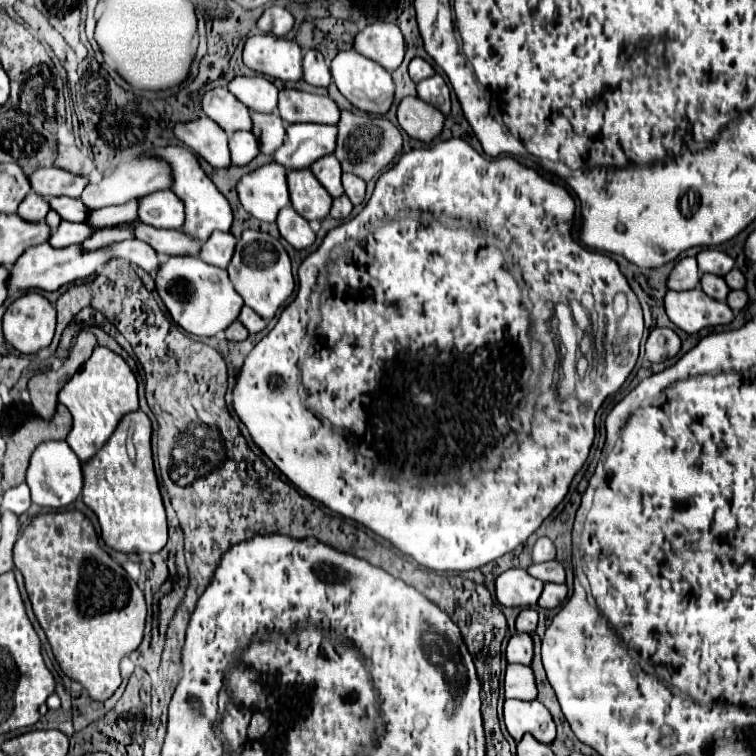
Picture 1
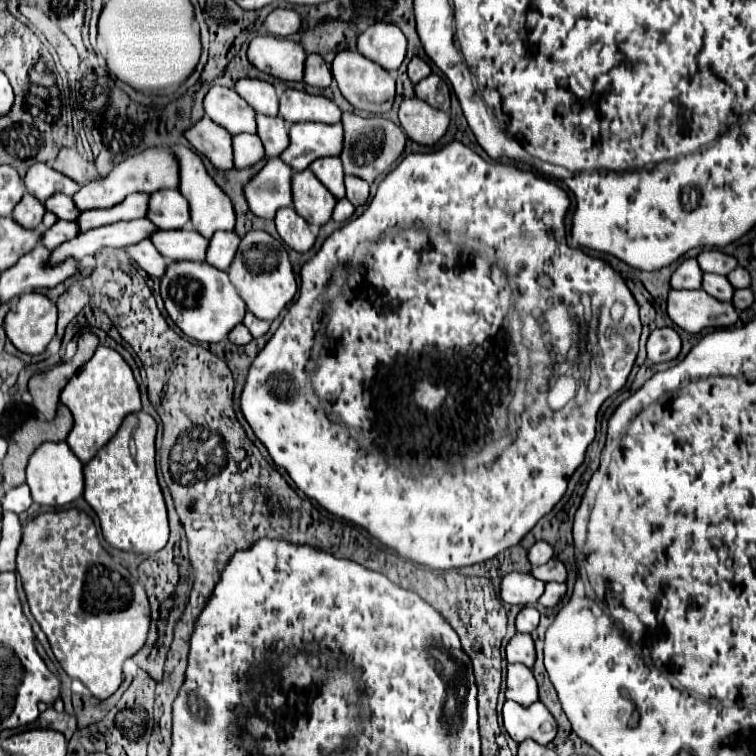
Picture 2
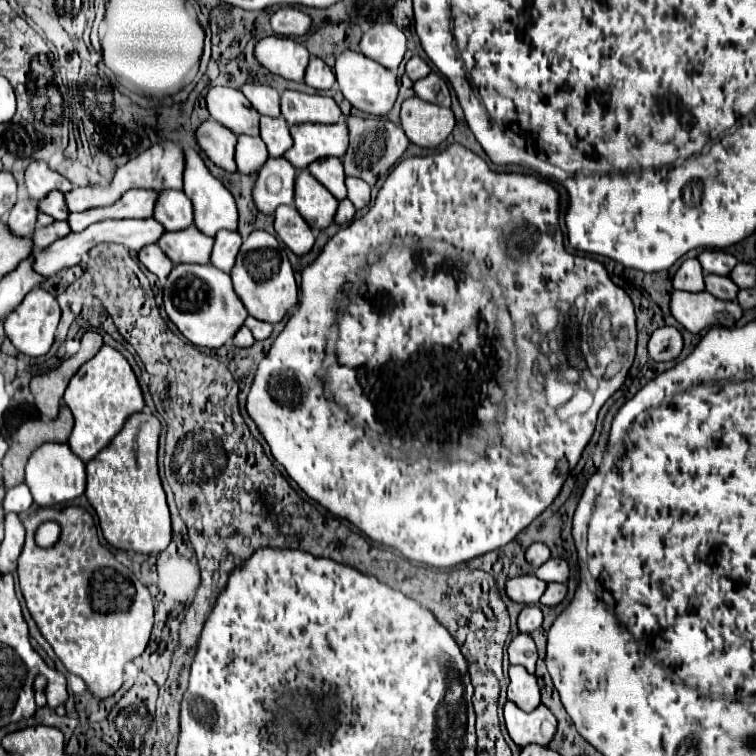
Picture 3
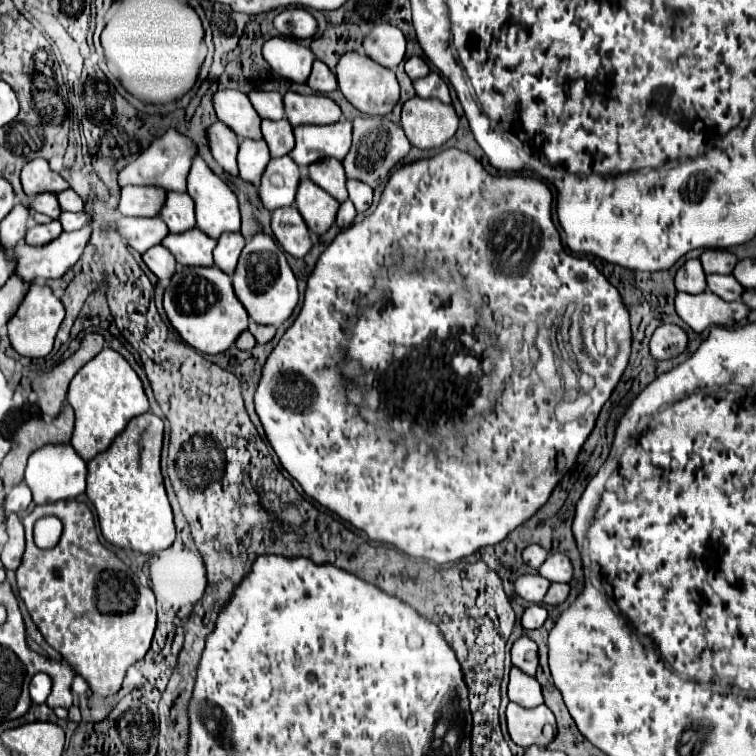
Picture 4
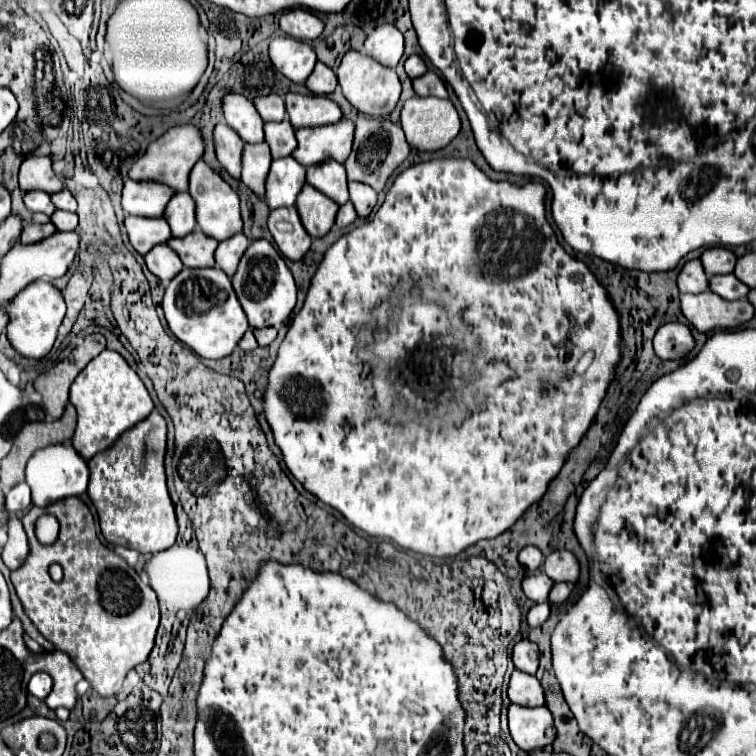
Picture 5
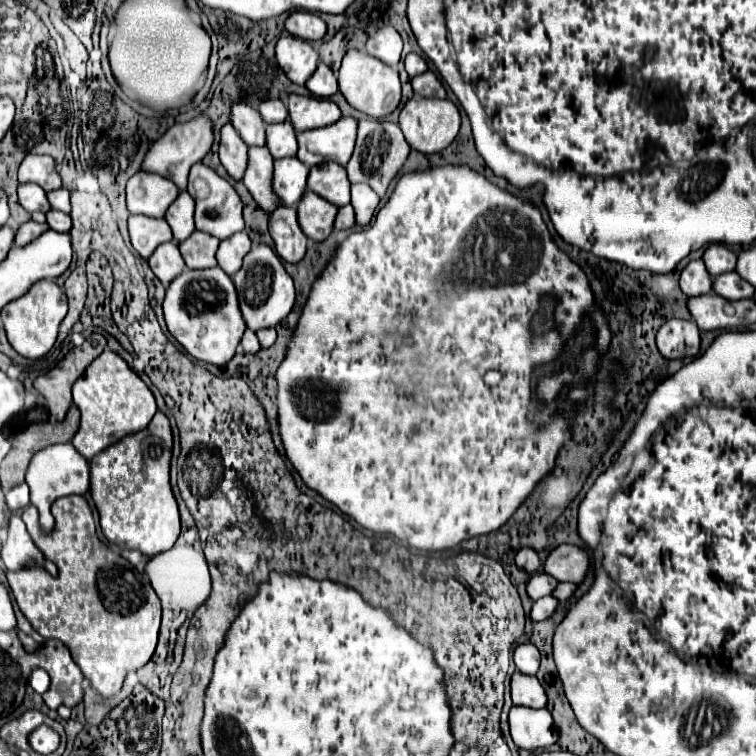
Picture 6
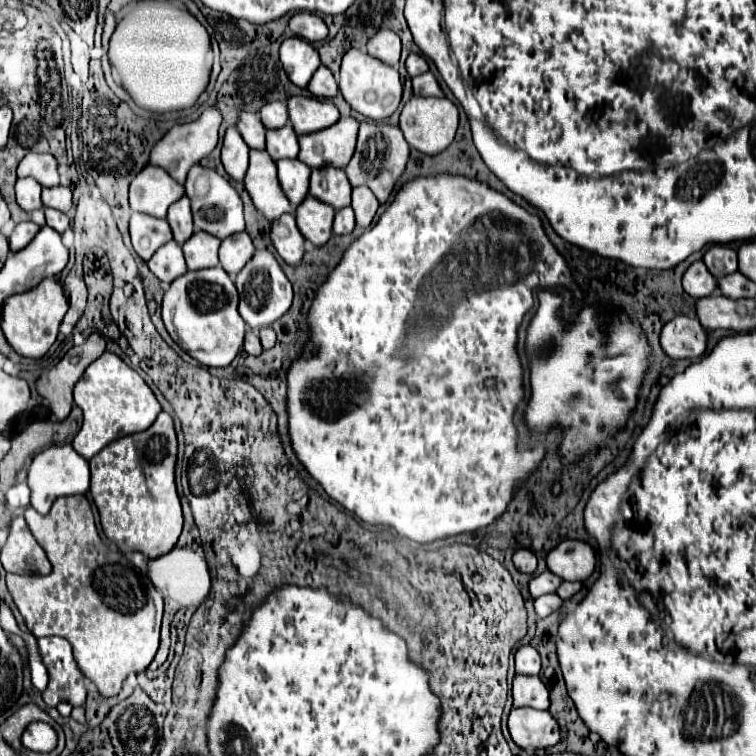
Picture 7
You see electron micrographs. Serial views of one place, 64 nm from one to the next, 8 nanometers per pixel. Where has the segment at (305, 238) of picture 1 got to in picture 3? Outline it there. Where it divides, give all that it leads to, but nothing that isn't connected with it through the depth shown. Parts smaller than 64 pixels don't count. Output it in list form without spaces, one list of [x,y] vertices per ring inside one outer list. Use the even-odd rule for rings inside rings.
[[[280,206],[274,212],[274,230],[296,256],[308,254],[314,246],[314,234],[294,206]]]

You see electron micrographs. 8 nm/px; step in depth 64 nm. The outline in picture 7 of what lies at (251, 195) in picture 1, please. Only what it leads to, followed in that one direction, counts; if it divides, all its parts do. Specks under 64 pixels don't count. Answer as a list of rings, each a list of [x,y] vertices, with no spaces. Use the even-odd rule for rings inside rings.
[[[278,160],[278,178],[280,186],[290,200],[290,206],[296,208],[308,196],[308,178],[310,166],[300,160]]]

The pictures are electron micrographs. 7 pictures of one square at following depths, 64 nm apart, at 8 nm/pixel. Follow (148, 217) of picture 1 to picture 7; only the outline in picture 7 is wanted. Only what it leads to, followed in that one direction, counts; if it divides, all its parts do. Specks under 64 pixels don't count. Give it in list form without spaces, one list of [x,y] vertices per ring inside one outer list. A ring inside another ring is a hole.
[[[184,196],[180,202],[174,202],[174,206],[170,206],[166,220],[170,222],[170,228],[174,232],[174,240],[182,246],[194,232],[188,196]]]

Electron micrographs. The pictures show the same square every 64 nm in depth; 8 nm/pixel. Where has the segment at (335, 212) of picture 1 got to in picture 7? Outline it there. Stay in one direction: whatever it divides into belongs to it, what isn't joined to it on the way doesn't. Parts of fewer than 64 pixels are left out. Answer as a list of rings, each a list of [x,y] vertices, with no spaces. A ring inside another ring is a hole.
[[[342,208],[334,216],[334,234],[350,234],[354,230],[354,210],[352,208]]]

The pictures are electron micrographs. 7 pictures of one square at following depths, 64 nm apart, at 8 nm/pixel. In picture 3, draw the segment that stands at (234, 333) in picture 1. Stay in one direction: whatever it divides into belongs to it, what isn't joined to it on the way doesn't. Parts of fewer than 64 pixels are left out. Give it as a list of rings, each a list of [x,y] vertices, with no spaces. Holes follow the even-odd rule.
[[[242,326],[238,332],[236,332],[236,336],[234,336],[234,346],[238,346],[238,348],[248,348],[248,346],[252,346],[254,344],[254,336],[250,334],[250,330],[246,328],[246,326]]]

